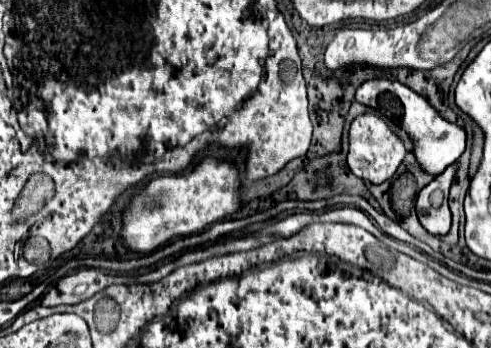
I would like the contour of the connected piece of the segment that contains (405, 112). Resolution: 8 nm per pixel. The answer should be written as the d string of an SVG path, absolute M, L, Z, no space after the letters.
M371 79L371 81L365 81L363 85L359 85L359 89L355 93L355 99L359 103L371 107L371 109L377 109L381 115L389 117L391 121L399 123L407 131L407 135L415 141L417 161L431 175L443 173L465 151L465 131L459 125L449 123L445 117L441 117L435 111L435 107L423 95L415 93L413 89L399 83L397 79Z

